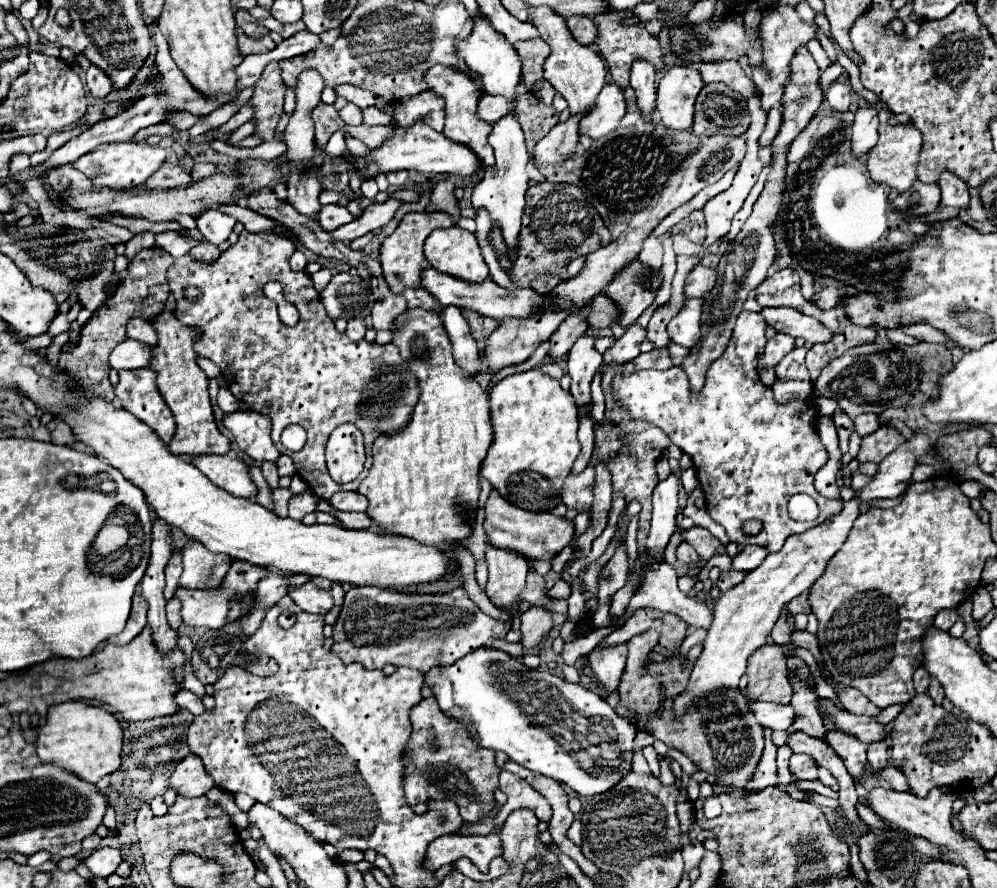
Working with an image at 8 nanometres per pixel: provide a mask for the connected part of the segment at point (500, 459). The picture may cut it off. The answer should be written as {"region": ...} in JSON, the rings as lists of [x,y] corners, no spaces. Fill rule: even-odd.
{"region":[[[538,368],[512,374],[498,382],[490,392],[490,408],[492,408],[492,426],[494,426],[494,442],[488,450],[488,456],[482,464],[480,476],[490,480],[490,484],[504,496],[510,504],[524,510],[548,512],[556,504],[560,504],[560,492],[564,478],[570,474],[570,468],[580,452],[580,444],[576,438],[578,432],[578,408],[570,392],[560,388],[560,382],[540,372]]]}

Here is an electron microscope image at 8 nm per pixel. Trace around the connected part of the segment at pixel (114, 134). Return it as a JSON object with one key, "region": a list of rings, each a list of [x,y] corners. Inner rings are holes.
{"region":[[[156,24],[150,26],[152,30],[152,40],[154,40],[154,46],[158,48],[158,54],[156,54],[156,66],[158,66],[158,72],[156,72],[156,82],[148,88],[148,94],[138,100],[134,106],[130,106],[128,110],[108,118],[108,120],[102,120],[98,124],[94,124],[92,128],[84,130],[80,136],[72,138],[70,142],[66,142],[62,148],[58,148],[48,162],[44,162],[40,168],[36,168],[36,176],[42,176],[42,172],[46,168],[54,168],[54,166],[62,166],[62,164],[70,164],[74,160],[78,160],[80,156],[92,152],[96,146],[104,144],[104,142],[130,142],[134,138],[134,134],[140,130],[140,128],[146,128],[146,126],[152,126],[152,124],[160,124],[160,122],[166,122],[170,114],[174,112],[190,112],[194,116],[208,116],[212,110],[218,108],[216,100],[214,98],[208,98],[208,96],[202,96],[200,92],[196,92],[196,88],[186,80],[186,76],[182,74],[182,70],[178,70],[178,66],[174,64],[174,60],[170,58],[170,52],[168,52],[168,44],[166,44],[166,38],[162,36],[162,32],[156,28]]]}

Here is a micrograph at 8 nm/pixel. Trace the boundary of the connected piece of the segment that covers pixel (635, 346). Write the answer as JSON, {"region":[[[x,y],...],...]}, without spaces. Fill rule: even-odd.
{"region":[[[632,324],[630,328],[626,328],[626,334],[620,340],[616,340],[612,348],[604,352],[604,364],[600,372],[604,372],[604,368],[610,364],[626,364],[634,360],[640,354],[640,342],[644,338],[646,338],[646,332],[638,324]]]}

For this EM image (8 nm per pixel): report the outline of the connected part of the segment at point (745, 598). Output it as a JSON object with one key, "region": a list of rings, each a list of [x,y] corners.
{"region":[[[858,498],[844,502],[844,510],[838,516],[832,516],[824,524],[814,526],[814,528],[806,530],[804,534],[790,536],[790,540],[786,540],[786,544],[780,552],[768,554],[766,560],[762,562],[762,566],[758,566],[754,572],[748,572],[746,578],[738,586],[720,594],[720,598],[714,602],[714,622],[704,640],[704,650],[694,664],[688,688],[674,702],[674,712],[678,716],[682,716],[686,706],[690,702],[696,702],[698,696],[704,696],[706,692],[712,692],[718,688],[736,688],[738,686],[738,680],[746,672],[748,656],[756,648],[760,648],[768,642],[770,630],[774,628],[776,620],[780,618],[780,610],[792,598],[810,590],[810,586],[826,570],[828,560],[842,548],[854,520],[858,518],[858,508],[860,508]]]}

